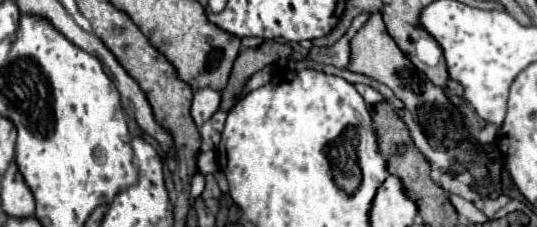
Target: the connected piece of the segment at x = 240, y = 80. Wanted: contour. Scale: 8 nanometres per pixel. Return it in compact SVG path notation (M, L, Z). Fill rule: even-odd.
M263 42L257 48L241 50L237 60L235 60L235 64L233 64L233 70L231 70L231 76L229 76L229 84L221 92L221 106L219 106L219 110L221 112L229 112L237 104L237 100L241 98L241 92L243 92L247 80L255 72L259 72L263 66L267 66L267 64L271 64L277 58L287 56L287 54L291 54L289 46L277 44L277 42Z

